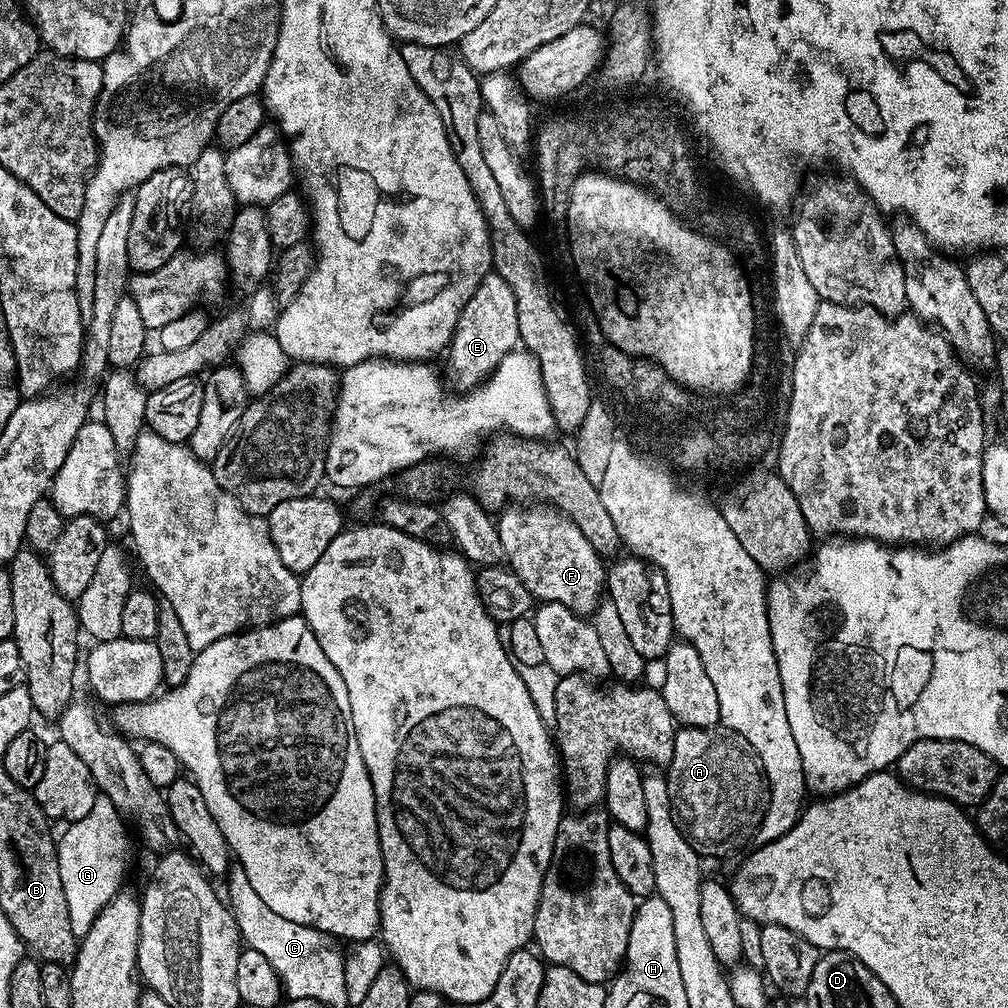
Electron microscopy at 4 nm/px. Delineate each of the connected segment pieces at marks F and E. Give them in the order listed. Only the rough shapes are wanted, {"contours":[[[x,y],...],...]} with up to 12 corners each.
{"contours":[[[509,506],[507,567],[533,598],[596,611],[606,564],[572,520]],[[487,271],[462,308],[444,376],[487,380],[520,341],[510,284]]]}

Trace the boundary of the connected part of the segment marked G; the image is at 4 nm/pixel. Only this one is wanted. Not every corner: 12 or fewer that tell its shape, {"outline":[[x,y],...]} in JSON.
{"outline":[[97,795],[58,836],[70,928],[121,891],[125,821]]}

